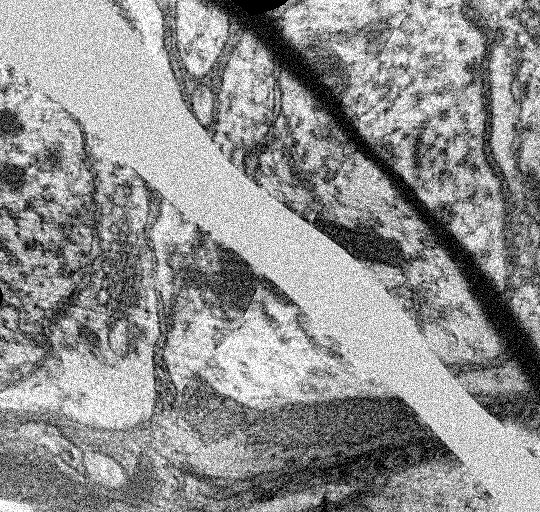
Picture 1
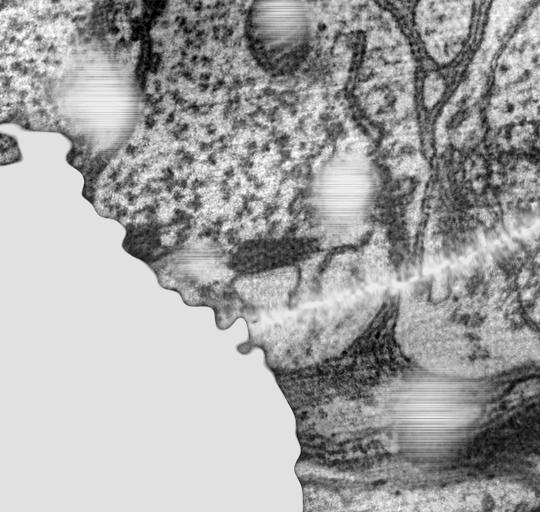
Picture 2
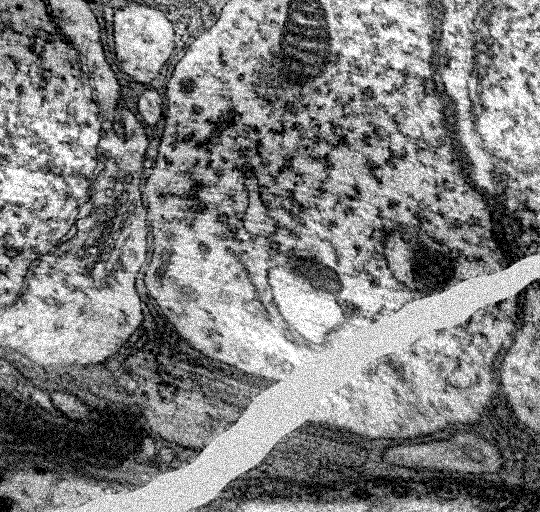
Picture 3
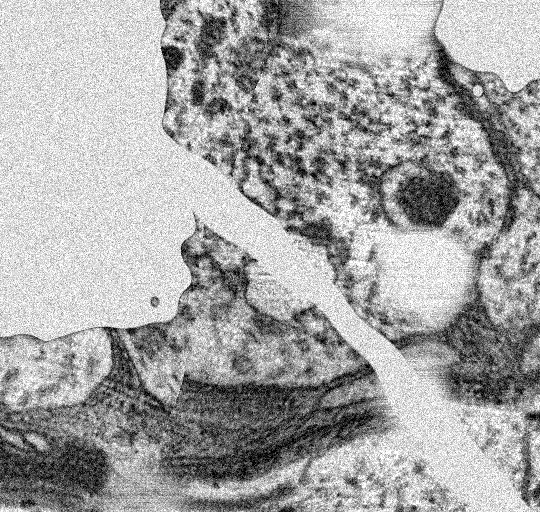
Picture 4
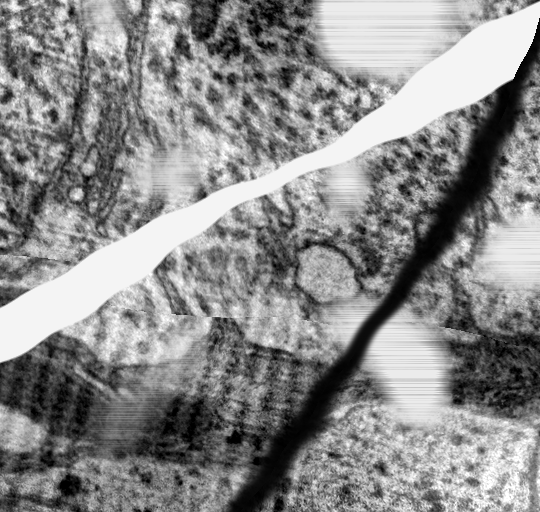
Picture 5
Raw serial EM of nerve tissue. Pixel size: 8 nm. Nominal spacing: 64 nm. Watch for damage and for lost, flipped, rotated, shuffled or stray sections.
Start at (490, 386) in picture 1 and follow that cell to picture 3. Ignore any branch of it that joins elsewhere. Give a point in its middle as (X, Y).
(468, 454)

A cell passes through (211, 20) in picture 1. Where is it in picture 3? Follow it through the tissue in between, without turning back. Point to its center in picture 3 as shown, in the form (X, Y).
(144, 37)

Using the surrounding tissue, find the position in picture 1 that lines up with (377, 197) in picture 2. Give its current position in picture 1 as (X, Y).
(200, 263)

